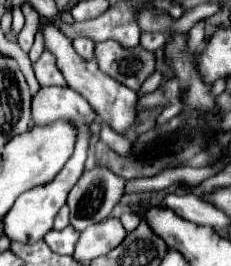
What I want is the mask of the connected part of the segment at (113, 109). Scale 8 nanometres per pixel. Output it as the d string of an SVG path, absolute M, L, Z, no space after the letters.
M40 21L40 23L38 23L38 31L40 31L42 37L44 37L44 49L54 55L56 67L62 71L68 87L72 87L74 91L78 91L78 93L96 109L96 113L102 117L104 123L108 123L108 125L110 125L114 131L118 131L118 133L136 123L134 105L136 105L138 95L136 95L132 89L124 87L122 83L116 83L116 79L112 79L110 75L104 75L104 71L100 71L98 63L96 63L94 59L90 59L90 61L82 59L82 57L74 51L72 41L60 31L58 23Z

